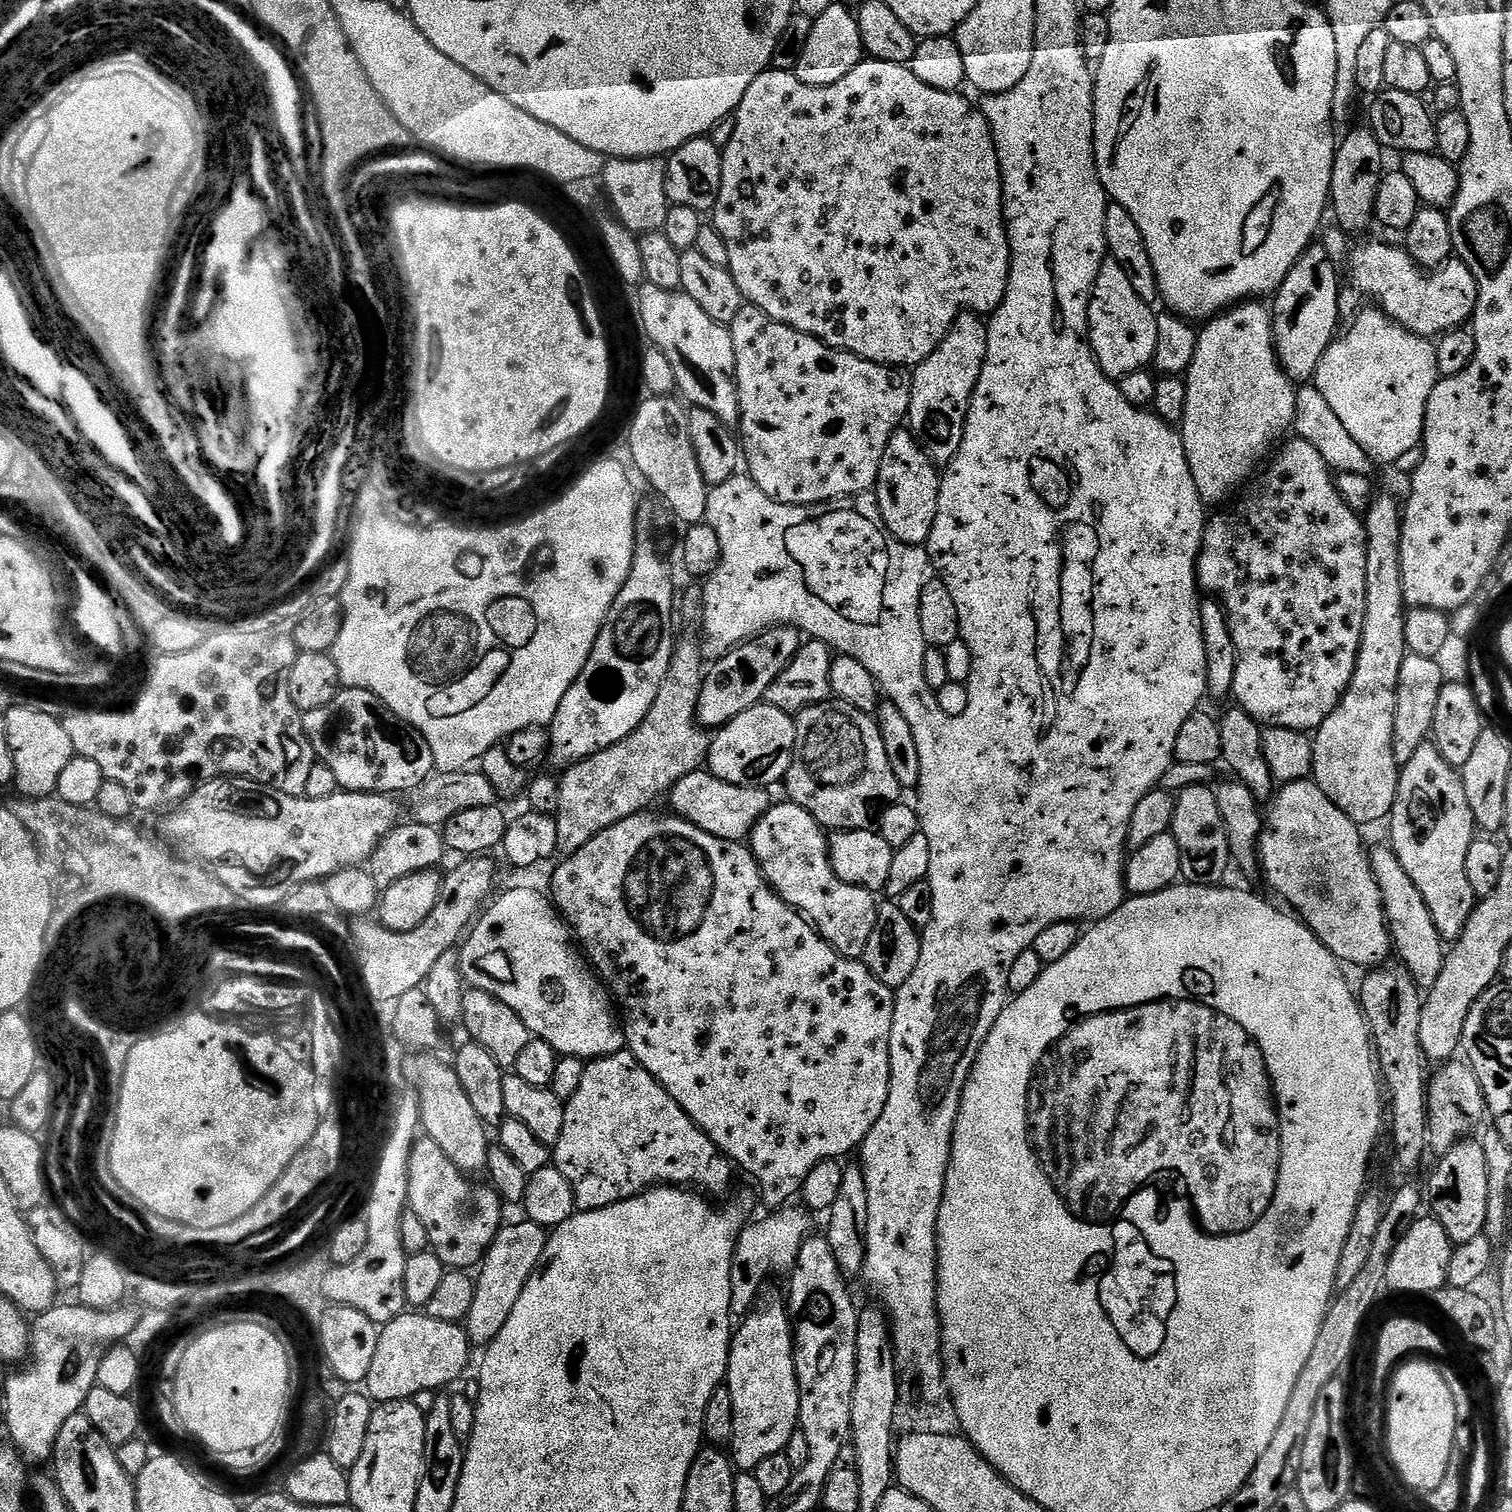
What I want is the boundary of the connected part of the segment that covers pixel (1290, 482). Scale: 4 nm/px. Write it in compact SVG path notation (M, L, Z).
M1299 438L1289 439L1284 446L1280 453L1275 453L1276 461L1268 469L1263 469L1264 477L1260 481L1255 481L1256 489L1249 494L1245 504L1238 505L1233 512L1224 512L1221 516L1216 516L1213 520L1211 517L1207 521L1204 542L1200 547L1200 558L1196 566L1196 578L1199 587L1205 593L1219 599L1224 606L1225 614L1228 615L1228 625L1234 638L1237 659L1232 687L1235 703L1261 726L1312 734L1322 726L1322 722L1326 722L1326 718L1330 718L1330 714L1339 706L1340 699L1350 686L1350 678L1354 678L1354 666L1362 642L1362 622L1366 618L1366 534L1363 519L1357 512L1350 510L1346 502L1342 502L1342 494L1338 494L1327 459L1318 454L1318 450L1310 446L1310 442Z

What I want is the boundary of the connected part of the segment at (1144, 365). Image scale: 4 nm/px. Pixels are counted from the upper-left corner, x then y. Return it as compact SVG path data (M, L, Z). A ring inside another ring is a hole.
M1105 259L1102 270L1098 270L1088 307L1088 343L1098 366L1111 380L1118 382L1126 374L1145 371L1152 364L1154 346L1158 346L1156 318L1153 305L1138 298L1138 290L1134 290L1126 270L1116 260Z

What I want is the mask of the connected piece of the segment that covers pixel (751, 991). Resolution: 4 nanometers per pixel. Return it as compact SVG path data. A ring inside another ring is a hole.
M652 810L638 812L602 830L590 838L582 850L561 859L552 876L550 896L622 1017L627 1051L632 1052L641 1066L667 1090L670 1098L686 1110L722 1155L727 1156L739 1171L741 1168L756 1179L766 1209L776 1210L787 1205L791 1201L788 1199L803 1189L806 1174L810 1174L818 1162L840 1160L847 1152L855 1153L864 1143L866 1134L874 1130L874 1122L882 1118L890 1094L890 1030L896 993L874 978L867 964L846 958L831 948L819 932L768 885L758 862L752 857L751 847L706 834L706 830L681 816L655 816L654 813Z

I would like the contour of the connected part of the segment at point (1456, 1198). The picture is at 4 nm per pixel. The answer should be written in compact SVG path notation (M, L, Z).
M1465 1138L1459 1144L1453 1146L1445 1156L1439 1157L1436 1169L1432 1172L1432 1177L1426 1184L1426 1192L1432 1195L1432 1212L1431 1215L1436 1221L1444 1227L1446 1234L1452 1240L1453 1245L1462 1245L1470 1242L1472 1238L1483 1233L1486 1226L1486 1206L1487 1199L1490 1198L1490 1178L1486 1170L1486 1160L1489 1153L1484 1151L1480 1144L1475 1144L1475 1139Z

